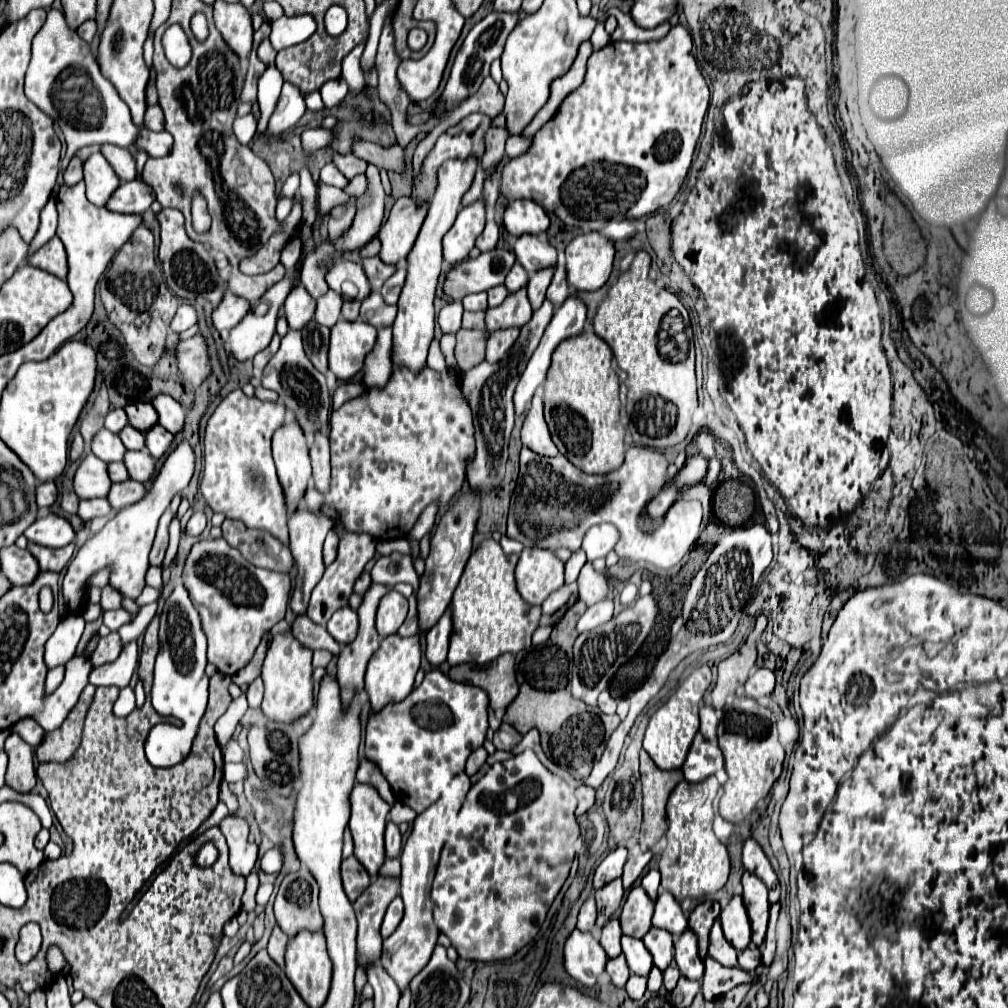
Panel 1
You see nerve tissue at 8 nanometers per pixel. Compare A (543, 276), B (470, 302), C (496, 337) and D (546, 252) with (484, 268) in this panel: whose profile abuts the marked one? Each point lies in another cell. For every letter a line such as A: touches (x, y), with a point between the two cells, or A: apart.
A: apart
B: touches (474, 292)
C: apart
D: touches (513, 255)

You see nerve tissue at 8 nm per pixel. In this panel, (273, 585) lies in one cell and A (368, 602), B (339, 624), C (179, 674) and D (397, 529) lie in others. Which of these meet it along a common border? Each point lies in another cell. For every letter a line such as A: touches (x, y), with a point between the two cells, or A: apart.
A: apart
B: apart
C: touches (200, 618)
D: apart

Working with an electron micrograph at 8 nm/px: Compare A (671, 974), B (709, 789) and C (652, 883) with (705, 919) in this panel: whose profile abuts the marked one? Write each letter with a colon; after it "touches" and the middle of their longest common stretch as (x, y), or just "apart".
A: apart
B: touches (703, 898)
C: apart

